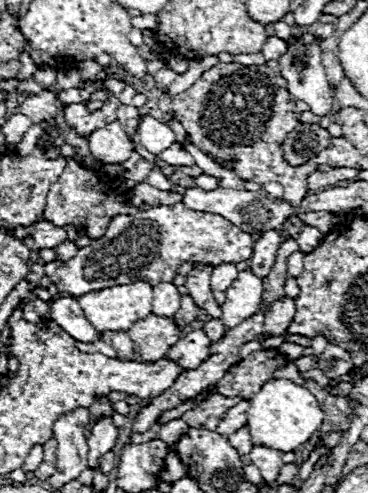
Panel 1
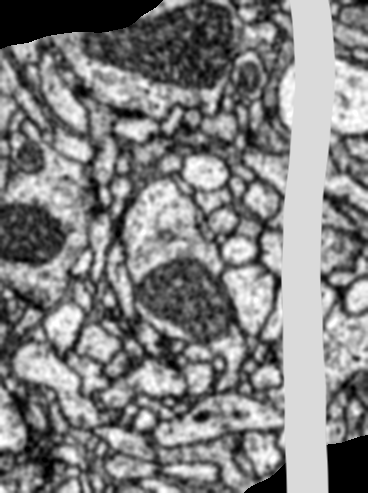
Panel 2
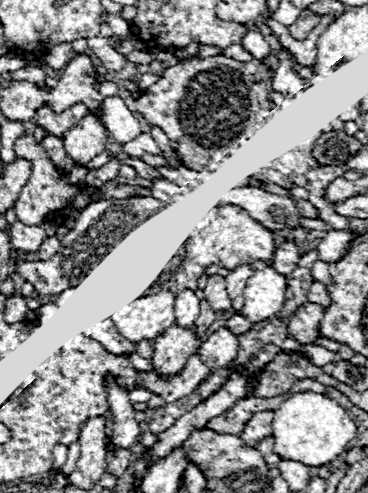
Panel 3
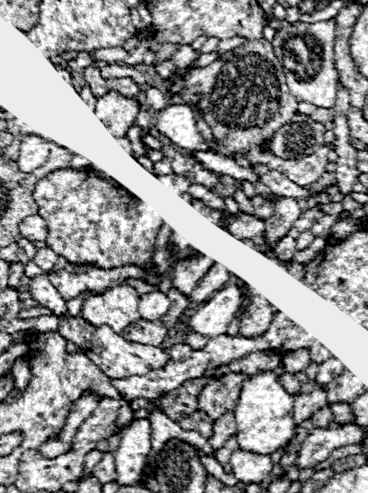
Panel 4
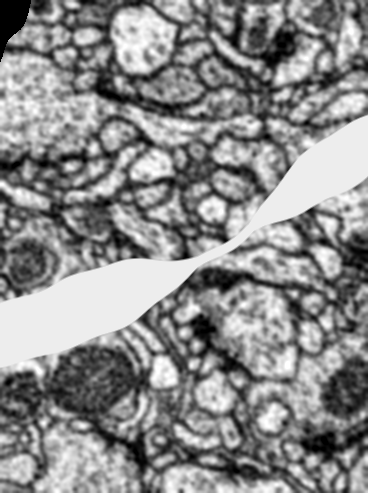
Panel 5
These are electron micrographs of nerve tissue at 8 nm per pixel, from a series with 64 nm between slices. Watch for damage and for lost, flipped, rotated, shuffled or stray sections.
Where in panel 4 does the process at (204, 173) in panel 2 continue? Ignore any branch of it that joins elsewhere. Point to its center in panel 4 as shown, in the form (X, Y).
(212, 319)

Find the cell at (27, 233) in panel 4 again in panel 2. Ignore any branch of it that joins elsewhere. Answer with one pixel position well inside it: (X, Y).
(200, 376)

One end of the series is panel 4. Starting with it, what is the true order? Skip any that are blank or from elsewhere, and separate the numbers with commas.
4, 5, 1, 3, 2

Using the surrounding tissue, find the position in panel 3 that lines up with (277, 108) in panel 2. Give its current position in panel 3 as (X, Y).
(315, 398)

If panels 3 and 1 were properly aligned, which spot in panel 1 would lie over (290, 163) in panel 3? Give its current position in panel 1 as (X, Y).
(267, 160)

